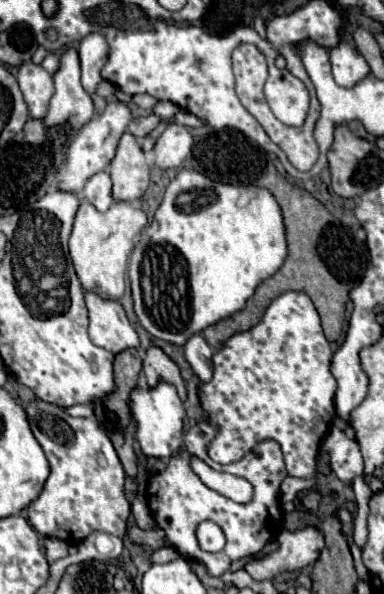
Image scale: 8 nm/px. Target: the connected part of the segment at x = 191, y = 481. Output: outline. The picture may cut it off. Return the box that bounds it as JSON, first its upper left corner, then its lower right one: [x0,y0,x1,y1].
[146,419,286,577]

